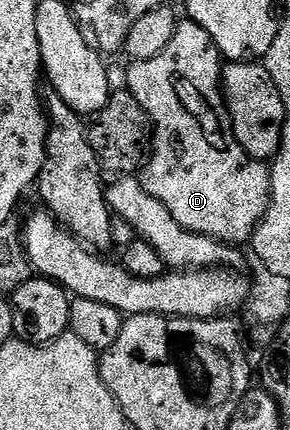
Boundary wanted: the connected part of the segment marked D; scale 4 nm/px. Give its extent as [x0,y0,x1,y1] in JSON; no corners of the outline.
[127,20,271,244]

